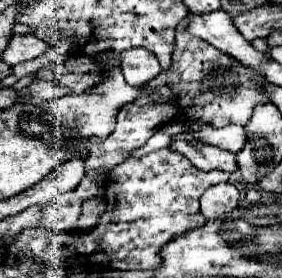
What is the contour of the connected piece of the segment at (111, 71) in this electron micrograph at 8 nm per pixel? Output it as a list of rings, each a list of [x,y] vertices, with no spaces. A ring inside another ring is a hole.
[[[106,52],[104,56],[98,56],[100,64],[106,70],[106,78],[104,82],[100,82],[96,88],[92,88],[92,92],[84,92],[84,94],[70,94],[70,96],[62,96],[52,100],[46,110],[54,116],[54,120],[66,124],[68,128],[76,130],[82,138],[88,136],[108,136],[108,132],[112,132],[114,128],[114,120],[116,120],[116,112],[124,106],[130,104],[136,96],[138,90],[130,84],[126,84],[122,72],[120,72],[120,62],[118,62],[118,54],[116,52]]]

